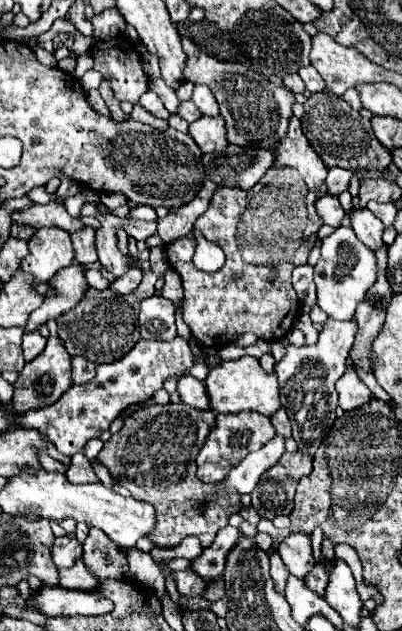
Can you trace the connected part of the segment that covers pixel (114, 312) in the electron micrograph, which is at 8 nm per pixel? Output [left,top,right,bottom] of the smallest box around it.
[56,245,168,363]

